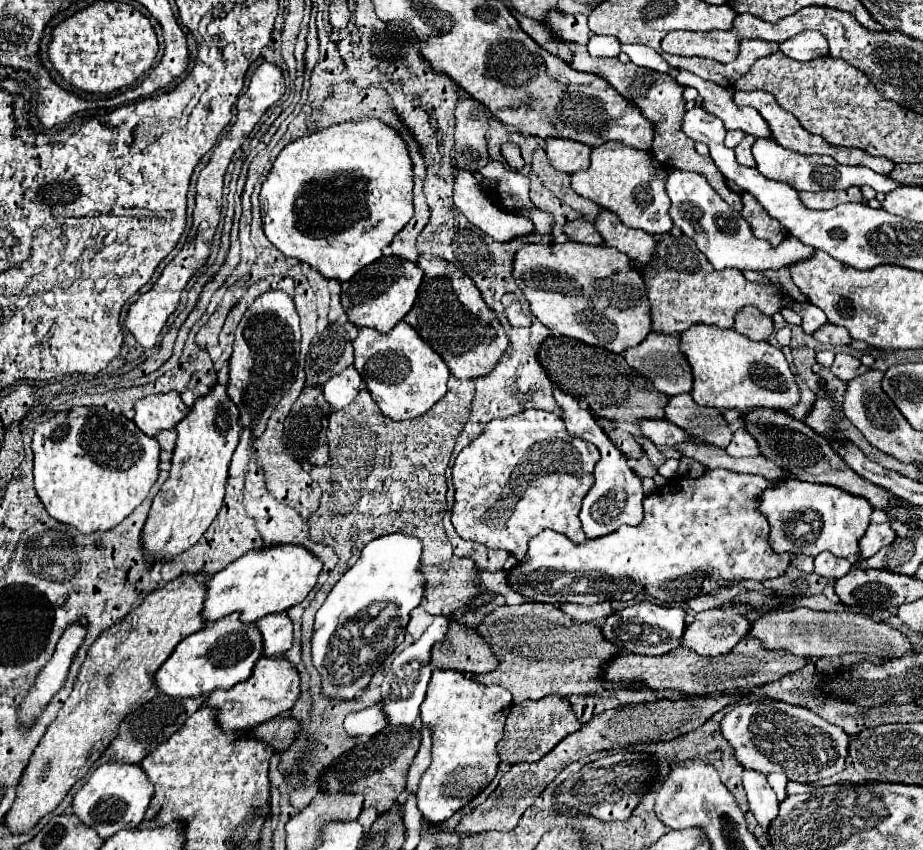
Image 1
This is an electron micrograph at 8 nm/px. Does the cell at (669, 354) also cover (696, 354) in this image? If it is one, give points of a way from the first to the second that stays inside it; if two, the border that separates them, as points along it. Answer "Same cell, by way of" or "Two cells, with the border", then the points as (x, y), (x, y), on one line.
Two cells, with the border (679, 336), (680, 351), (686, 356), (686, 359), (688, 359), (692, 370), (693, 385), (690, 394)

